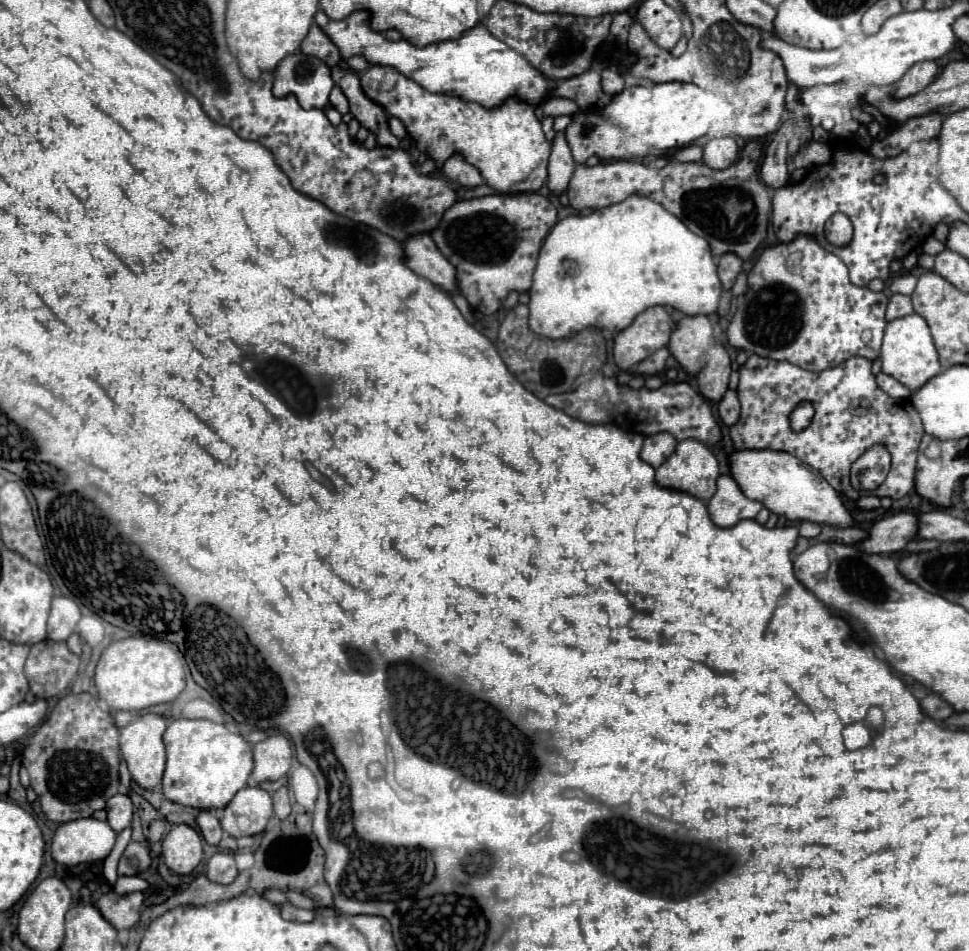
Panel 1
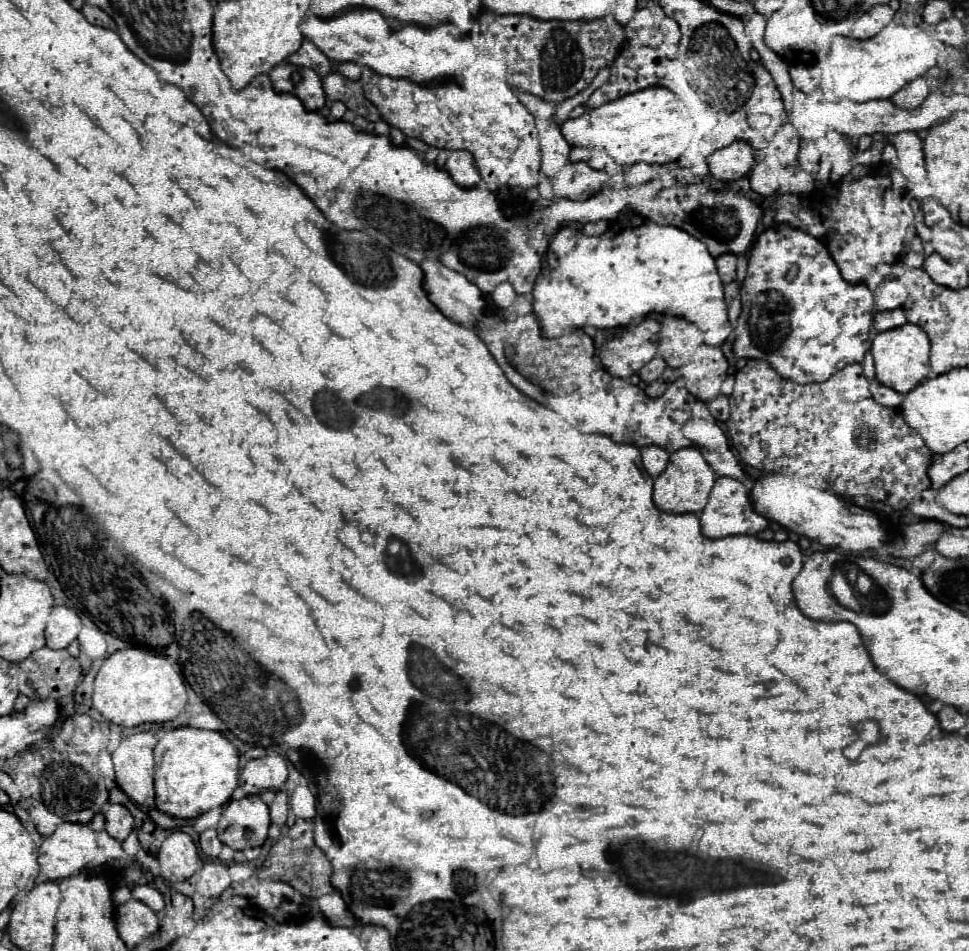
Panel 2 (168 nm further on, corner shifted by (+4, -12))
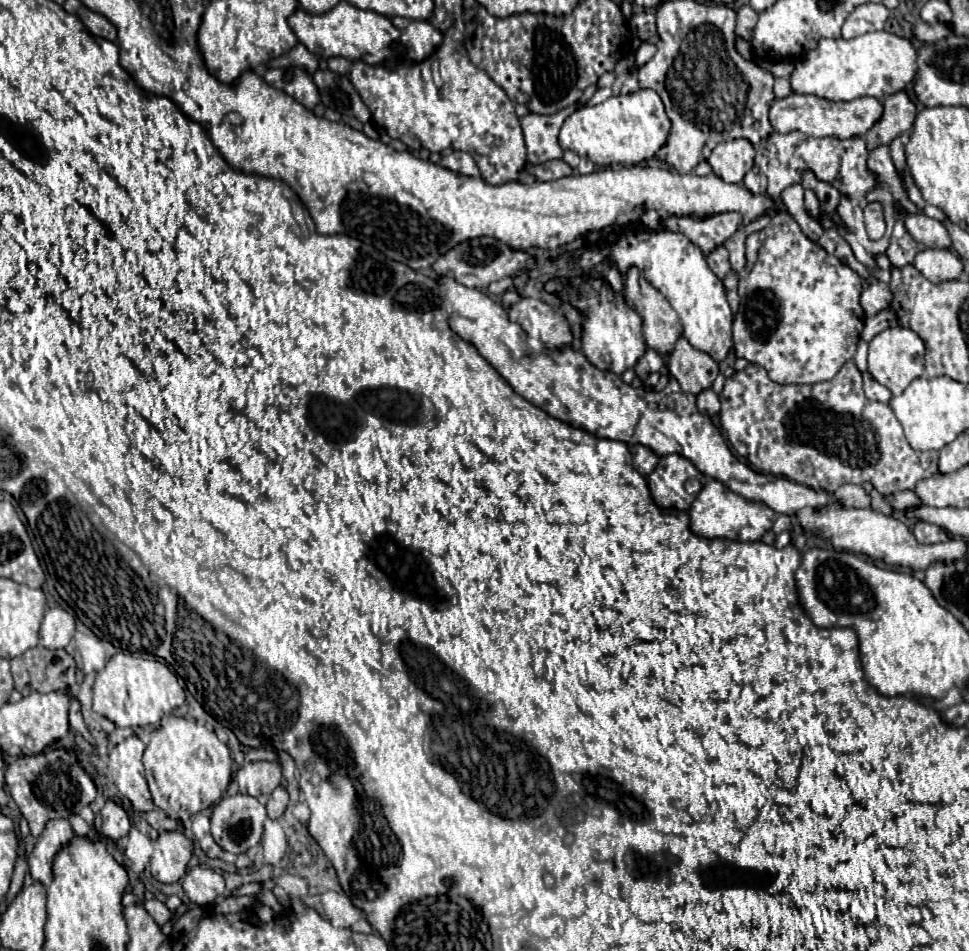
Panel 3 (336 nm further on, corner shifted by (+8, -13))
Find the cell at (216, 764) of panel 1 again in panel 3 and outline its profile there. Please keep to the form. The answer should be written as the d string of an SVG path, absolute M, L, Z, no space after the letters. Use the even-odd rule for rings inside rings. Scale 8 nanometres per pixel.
M186 688L185 690L184 704L164 716L158 726L130 727L131 735L136 735L147 744L143 764L155 806L165 810L169 818L181 822L221 800L231 780L231 766L235 763L243 764L249 751L231 730L219 724ZM219 732L227 736L227 742L223 742Z

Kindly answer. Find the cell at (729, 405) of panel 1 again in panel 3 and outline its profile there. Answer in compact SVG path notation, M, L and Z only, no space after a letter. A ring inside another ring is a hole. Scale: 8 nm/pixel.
M713 390L701 392L697 396L697 408L703 412L703 416L717 416L719 414L719 396Z

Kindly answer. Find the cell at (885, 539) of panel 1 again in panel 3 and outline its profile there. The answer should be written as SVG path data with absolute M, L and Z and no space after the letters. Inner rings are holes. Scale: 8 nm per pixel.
M917 522L913 528L913 534L915 534L915 538L917 538L919 544L937 544L937 542L949 540L947 532L941 526L937 530L937 526L935 524L929 524L929 522Z

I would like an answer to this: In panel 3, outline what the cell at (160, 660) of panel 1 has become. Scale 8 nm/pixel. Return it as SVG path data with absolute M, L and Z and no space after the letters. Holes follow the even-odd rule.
M115 654L97 674L93 684L93 710L109 718L119 728L157 724L165 714L185 702L185 692L177 676L157 660L135 658L133 654Z

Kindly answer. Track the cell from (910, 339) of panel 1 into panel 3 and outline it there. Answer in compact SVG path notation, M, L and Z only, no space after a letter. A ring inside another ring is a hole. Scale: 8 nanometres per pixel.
M901 326L887 328L869 342L869 374L879 384L887 386L893 396L899 396L915 378L923 376L925 372L923 356L925 356L925 344L913 330Z

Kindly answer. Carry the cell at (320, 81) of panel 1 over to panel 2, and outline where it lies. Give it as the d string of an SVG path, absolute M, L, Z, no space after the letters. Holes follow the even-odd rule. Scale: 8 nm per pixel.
M283 63L269 73L269 79L275 91L297 95L305 103L307 111L323 109L325 91L323 91L323 79L317 71L311 71L309 67Z

